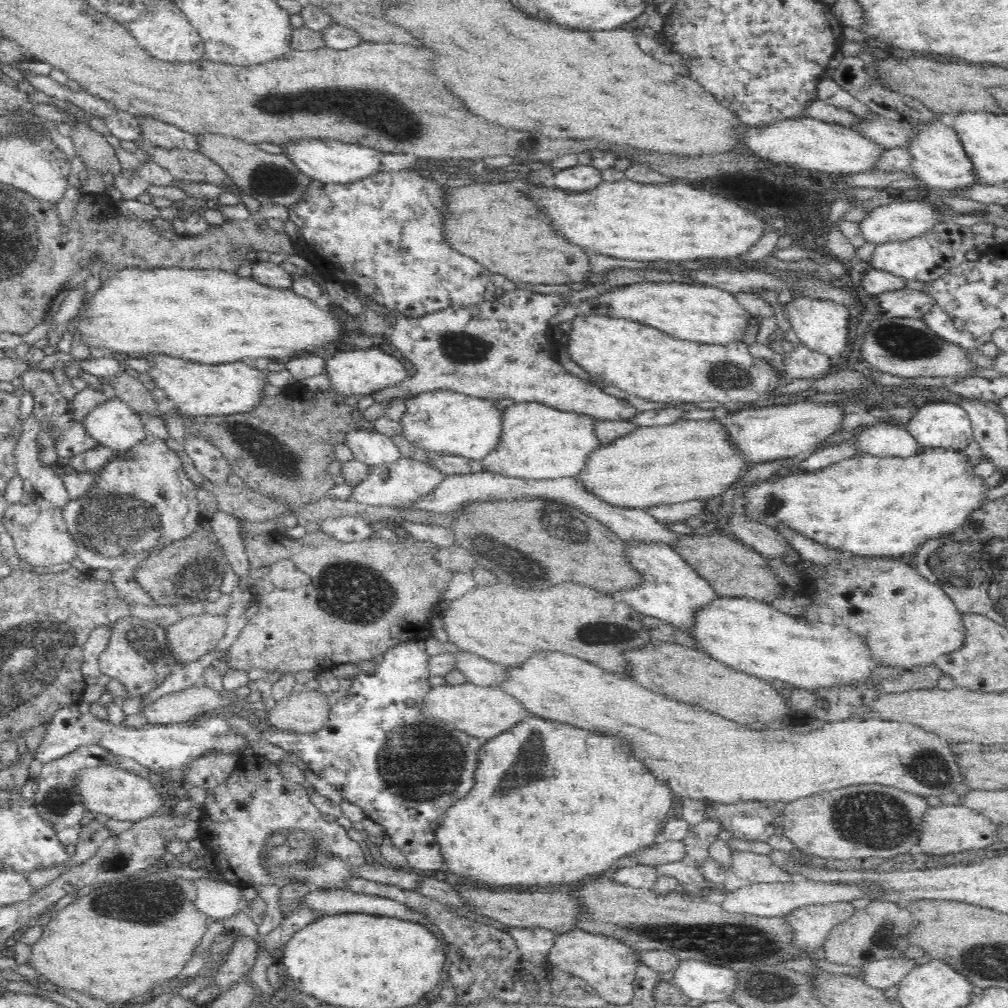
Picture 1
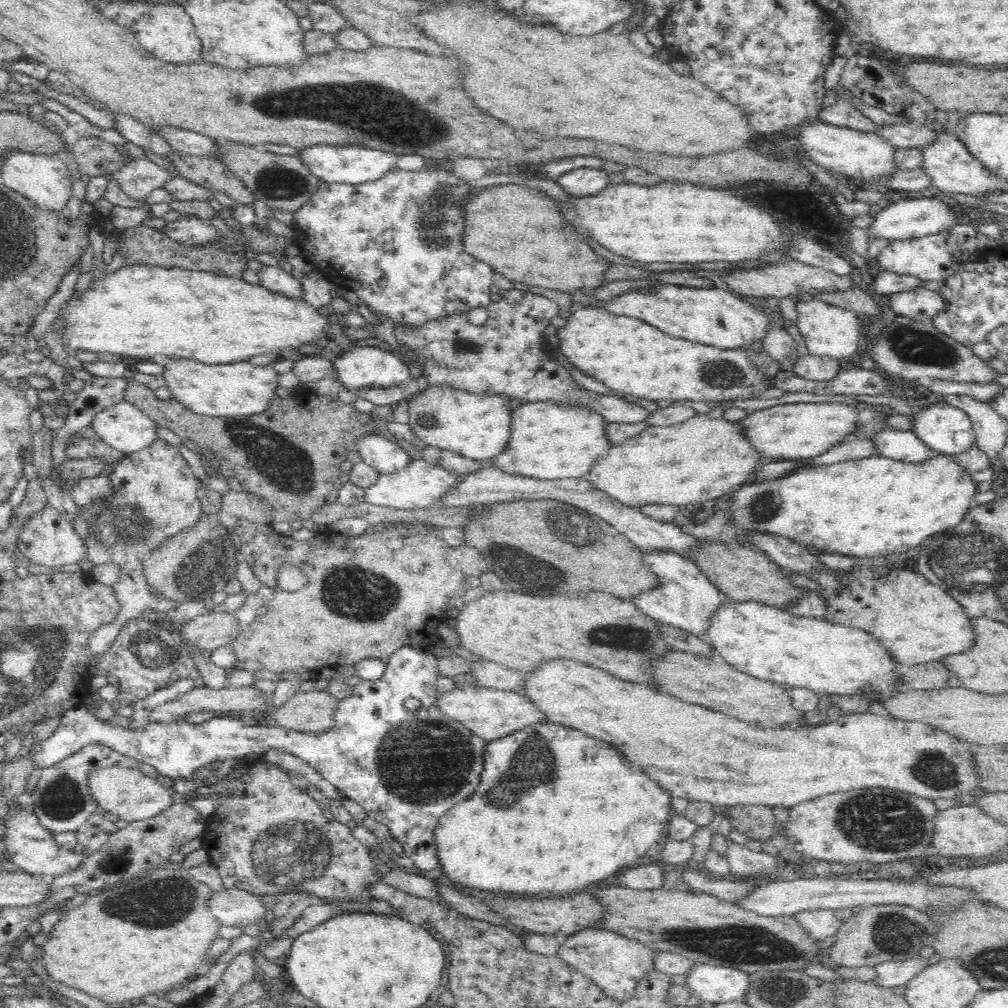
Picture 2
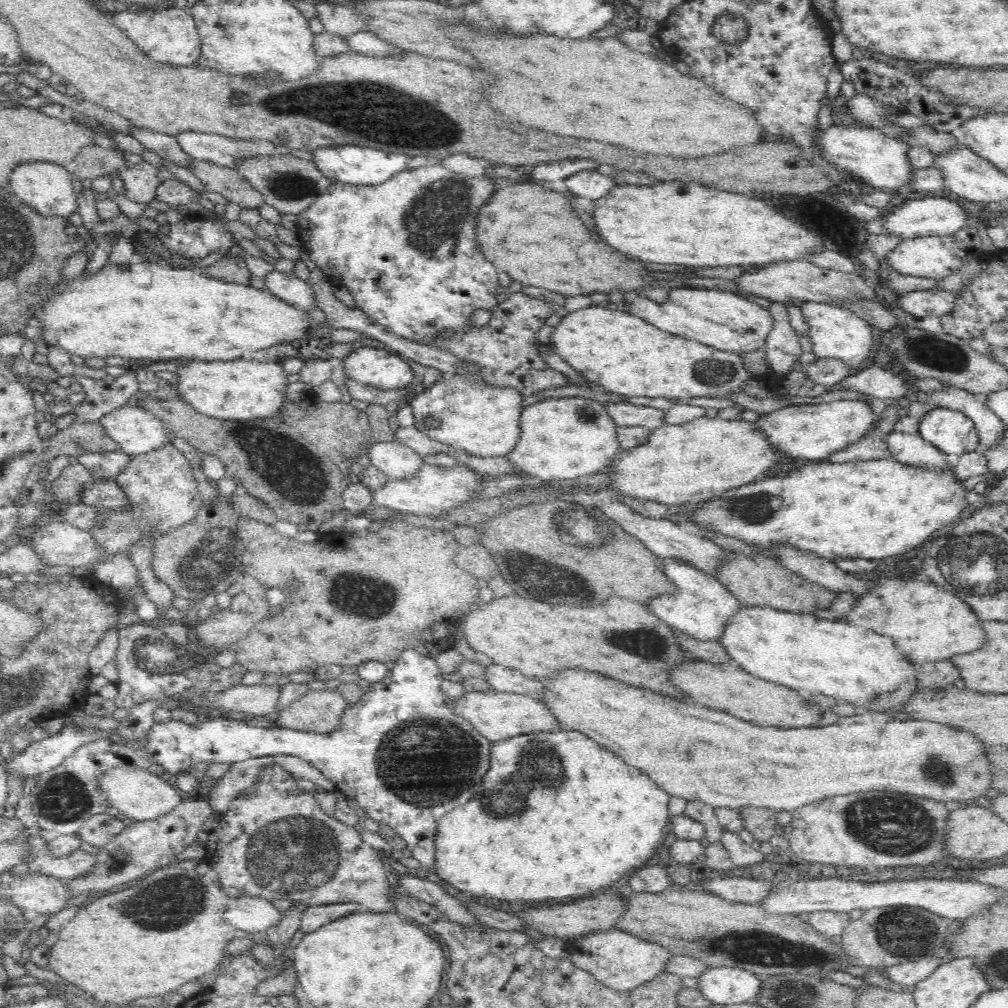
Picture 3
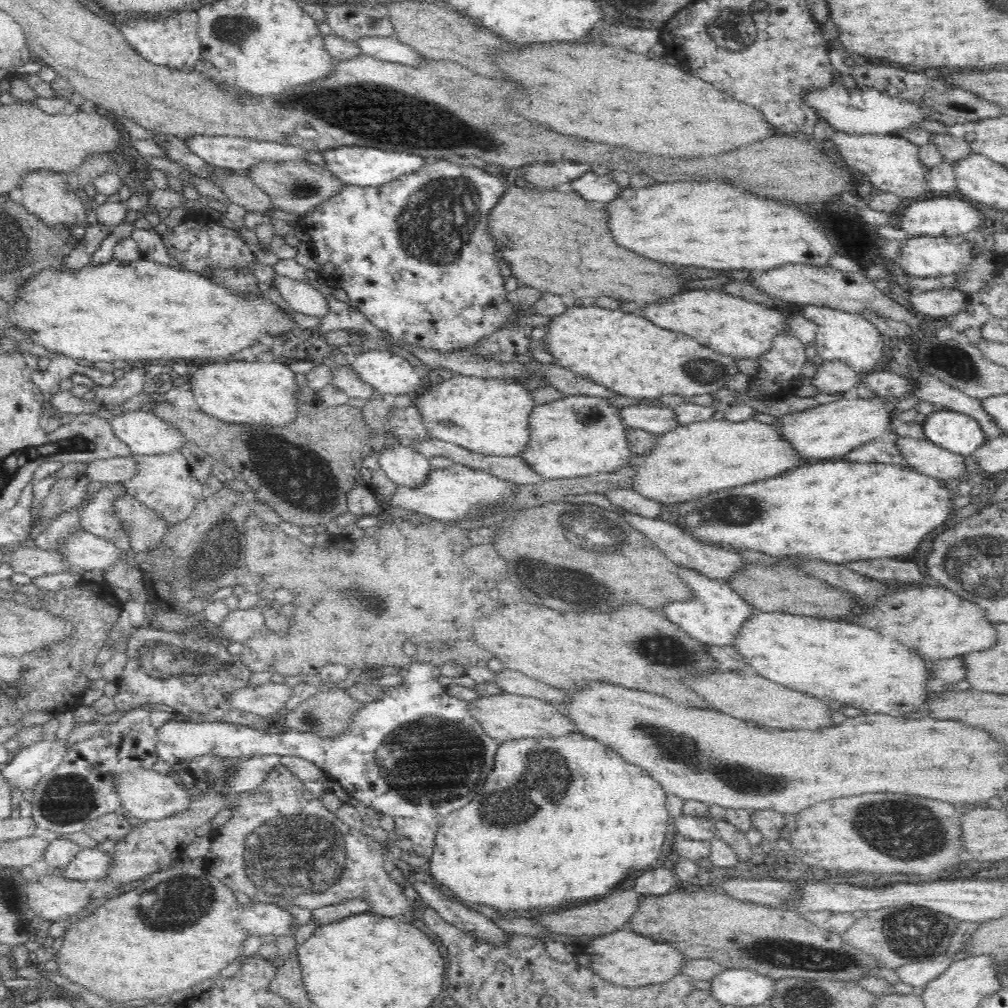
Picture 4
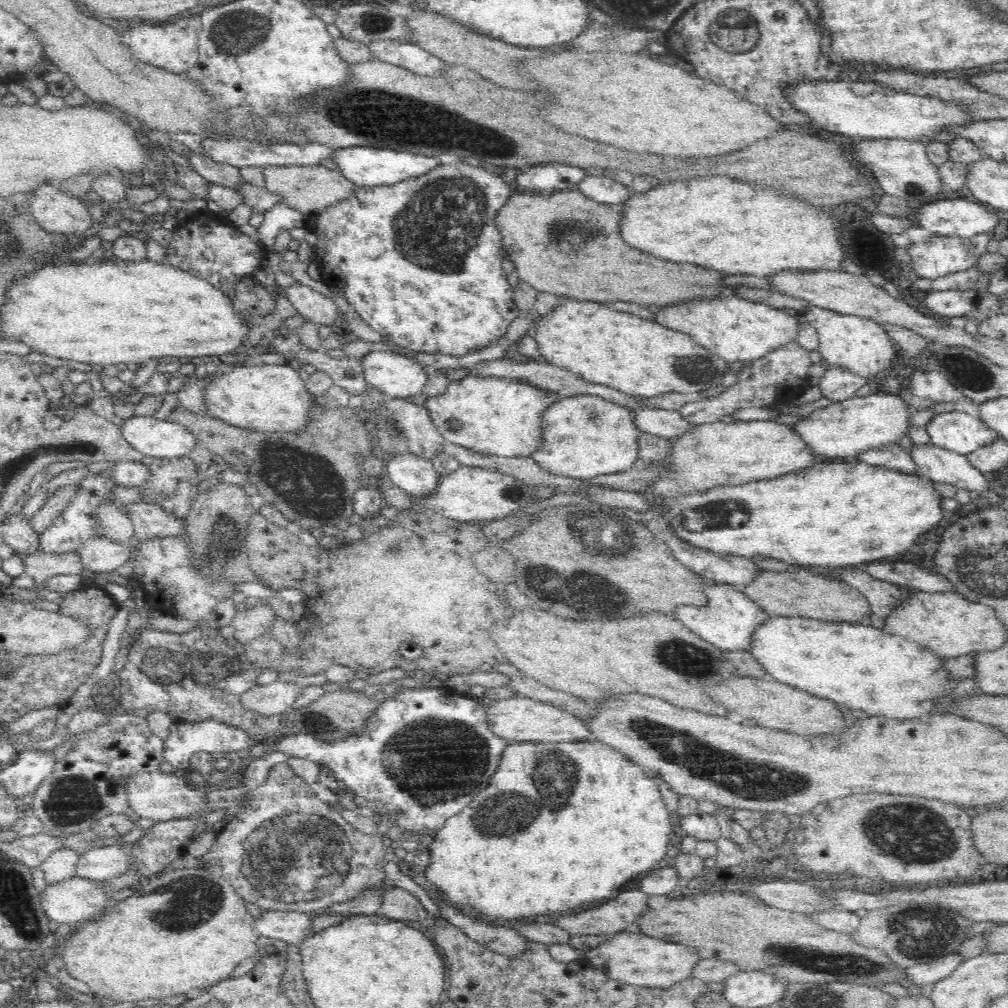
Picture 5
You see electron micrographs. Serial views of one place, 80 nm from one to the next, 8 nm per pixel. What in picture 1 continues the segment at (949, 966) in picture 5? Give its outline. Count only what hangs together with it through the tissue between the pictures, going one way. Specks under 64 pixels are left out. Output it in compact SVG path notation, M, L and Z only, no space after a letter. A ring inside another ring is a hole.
M908 958L883 959L860 968L864 981L879 989L898 986L914 968L918 967L916 960Z

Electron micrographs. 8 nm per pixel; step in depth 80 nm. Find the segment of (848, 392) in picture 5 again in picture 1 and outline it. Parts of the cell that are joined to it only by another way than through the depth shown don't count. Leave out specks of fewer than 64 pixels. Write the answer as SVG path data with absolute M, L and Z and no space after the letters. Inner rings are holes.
M804 344L788 346L784 353L783 365L792 380L804 378L825 378L835 371L831 357L820 353L814 353L806 349Z

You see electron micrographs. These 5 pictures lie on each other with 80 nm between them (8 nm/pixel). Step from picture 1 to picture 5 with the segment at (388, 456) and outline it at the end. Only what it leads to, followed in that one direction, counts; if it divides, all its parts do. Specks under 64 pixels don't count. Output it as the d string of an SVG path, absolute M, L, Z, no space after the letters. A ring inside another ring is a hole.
M398 454L389 458L385 466L393 484L417 500L430 498L440 488L443 473L434 470L432 461L413 454Z

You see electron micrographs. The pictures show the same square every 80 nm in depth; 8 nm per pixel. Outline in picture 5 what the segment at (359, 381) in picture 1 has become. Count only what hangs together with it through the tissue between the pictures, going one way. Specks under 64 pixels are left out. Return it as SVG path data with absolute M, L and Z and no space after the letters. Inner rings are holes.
M374 352L360 362L366 382L391 398L421 394L430 380L424 366L397 353Z

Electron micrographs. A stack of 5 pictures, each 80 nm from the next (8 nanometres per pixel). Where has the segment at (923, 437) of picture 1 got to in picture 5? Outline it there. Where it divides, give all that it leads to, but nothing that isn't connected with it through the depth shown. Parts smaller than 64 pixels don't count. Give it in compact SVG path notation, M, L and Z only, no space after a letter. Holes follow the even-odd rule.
M966 412L940 413L926 427L934 445L962 455L970 454L998 439L998 434L979 416L970 416Z

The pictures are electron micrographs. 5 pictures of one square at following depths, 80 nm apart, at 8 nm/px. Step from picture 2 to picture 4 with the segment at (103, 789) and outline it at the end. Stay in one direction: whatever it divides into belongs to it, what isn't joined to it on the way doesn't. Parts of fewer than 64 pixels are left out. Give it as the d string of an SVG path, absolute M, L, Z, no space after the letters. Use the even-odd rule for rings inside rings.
M136 769L116 778L118 793L122 799L122 811L143 822L161 820L191 810L195 790L187 789L169 774L159 774L152 769Z

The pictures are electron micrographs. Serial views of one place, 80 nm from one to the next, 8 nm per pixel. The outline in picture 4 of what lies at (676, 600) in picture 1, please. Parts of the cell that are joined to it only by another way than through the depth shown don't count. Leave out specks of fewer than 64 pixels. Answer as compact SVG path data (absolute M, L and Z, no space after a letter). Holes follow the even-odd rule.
M680 566L678 573L682 575L686 585L694 589L696 596L686 602L668 602L663 613L674 624L682 627L688 634L707 645L732 646L741 636L741 630L746 624L761 614L761 611L750 605L741 594L734 591L732 585L724 580L708 578L695 570Z

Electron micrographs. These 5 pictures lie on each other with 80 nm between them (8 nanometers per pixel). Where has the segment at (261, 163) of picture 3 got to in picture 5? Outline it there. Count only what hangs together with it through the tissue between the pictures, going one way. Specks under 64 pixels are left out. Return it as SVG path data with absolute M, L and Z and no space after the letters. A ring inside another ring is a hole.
M265 166L263 168L265 188L282 196L282 203L296 207L309 215L336 206L338 202L356 194L359 186L346 178L342 171L322 166Z

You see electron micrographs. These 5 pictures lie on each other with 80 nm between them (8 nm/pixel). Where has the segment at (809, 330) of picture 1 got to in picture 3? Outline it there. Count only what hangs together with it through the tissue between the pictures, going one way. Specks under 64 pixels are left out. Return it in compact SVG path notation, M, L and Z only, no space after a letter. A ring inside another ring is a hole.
M804 302L800 308L806 322L810 324L810 341L812 352L820 359L836 358L842 360L848 367L867 368L872 364L874 357L874 328L863 318L860 318L850 308L840 308L836 305L824 304L822 302Z

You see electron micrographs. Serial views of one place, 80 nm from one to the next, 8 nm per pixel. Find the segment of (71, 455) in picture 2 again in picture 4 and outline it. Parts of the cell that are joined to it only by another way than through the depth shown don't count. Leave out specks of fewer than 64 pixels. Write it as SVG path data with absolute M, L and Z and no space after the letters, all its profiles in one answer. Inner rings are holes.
M134 457L109 458L88 463L86 475L90 480L102 481L104 484L124 485L131 482L138 474L138 464Z

